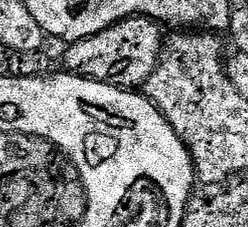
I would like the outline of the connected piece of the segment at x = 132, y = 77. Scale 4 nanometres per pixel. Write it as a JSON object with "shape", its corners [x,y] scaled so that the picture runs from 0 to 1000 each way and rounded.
{"shape":[[[532,70],[476,97],[363,167],[286,181],[270,198],[274,233],[258,282],[294,335],[351,352],[411,352],[476,388],[560,392],[593,370],[605,326],[621,326],[645,264],[649,225],[669,189],[649,110],[597,70]]]}

